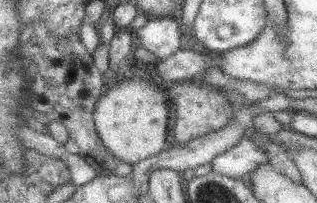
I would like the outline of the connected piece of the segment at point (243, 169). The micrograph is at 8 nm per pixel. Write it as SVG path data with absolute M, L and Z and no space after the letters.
M245 133L238 145L213 160L211 169L220 175L228 175L240 180L244 173L250 173L256 167L264 164L268 165L268 158L263 149L251 141Z

